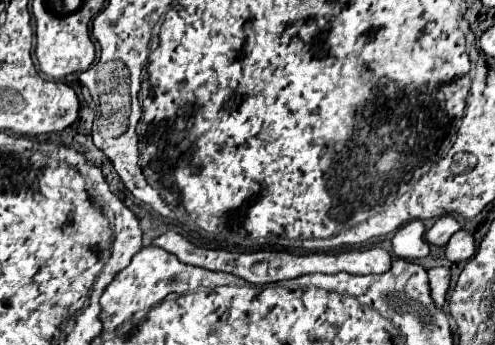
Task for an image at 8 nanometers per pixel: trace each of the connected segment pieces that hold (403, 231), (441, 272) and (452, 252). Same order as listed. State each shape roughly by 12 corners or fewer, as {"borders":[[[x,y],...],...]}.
{"borders":[[[421,220],[401,226],[393,240],[397,258],[429,254]],[[431,268],[431,298],[443,306],[449,288],[449,268]],[[455,232],[445,244],[451,264],[467,262],[475,254],[469,232]]]}

